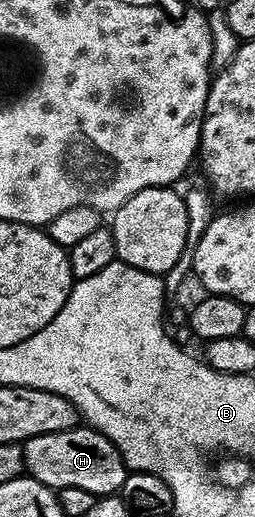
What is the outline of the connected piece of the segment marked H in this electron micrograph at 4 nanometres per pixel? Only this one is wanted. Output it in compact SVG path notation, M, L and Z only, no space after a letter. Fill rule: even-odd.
M79 424L74 429L64 432L32 436L21 449L26 461L25 473L40 484L49 486L55 492L64 488L84 488L84 492L92 492L96 496L114 496L121 491L128 473L128 467L122 458L122 453L100 431L91 430L85 424Z

